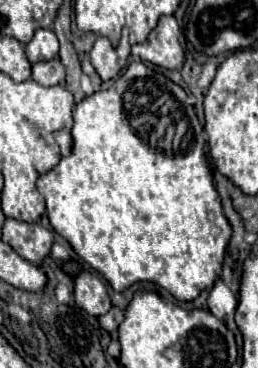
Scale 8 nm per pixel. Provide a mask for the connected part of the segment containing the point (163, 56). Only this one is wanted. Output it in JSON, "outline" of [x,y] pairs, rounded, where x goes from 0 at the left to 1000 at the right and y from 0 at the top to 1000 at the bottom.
{"outline":[[[624,43],[609,76],[570,98],[570,109],[523,125],[523,147],[554,168],[585,168],[624,185],[702,185],[709,136],[694,125],[694,98],[702,82],[686,54],[671,43]]]}

